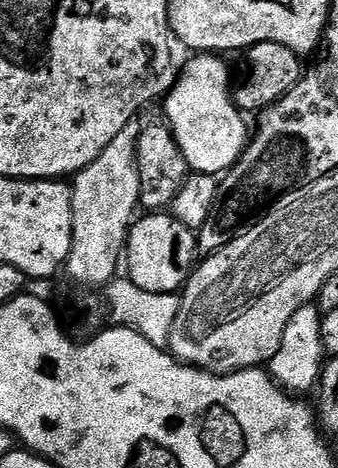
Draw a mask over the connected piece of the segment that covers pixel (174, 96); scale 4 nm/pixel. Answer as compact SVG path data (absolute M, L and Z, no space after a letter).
M195 55L192 61L183 69L183 74L175 81L171 94L167 97L166 124L175 136L175 142L188 170L197 173L222 175L232 169L239 161L243 149L249 140L249 125L245 122L244 114L235 107L233 100L233 73L227 70L227 65L219 55Z

